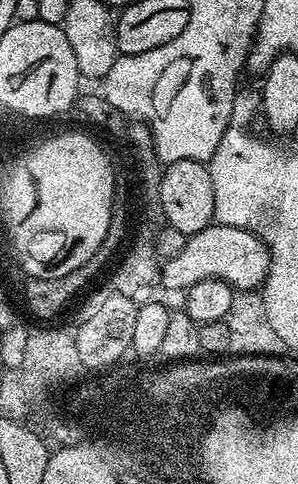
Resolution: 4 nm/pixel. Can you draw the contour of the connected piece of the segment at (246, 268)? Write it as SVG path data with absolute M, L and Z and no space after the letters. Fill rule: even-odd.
M213 222L198 234L187 237L184 245L165 260L158 272L159 283L163 286L187 290L204 279L218 279L243 293L263 285L268 276L272 253L268 245L252 232Z

